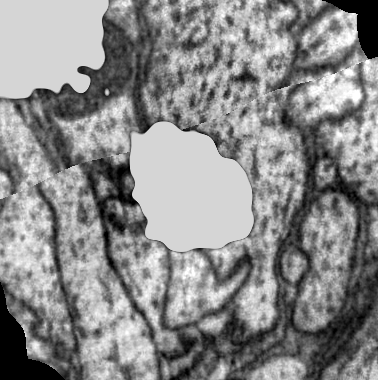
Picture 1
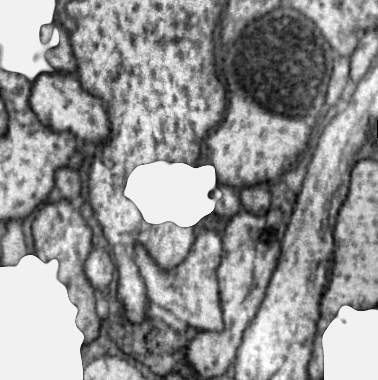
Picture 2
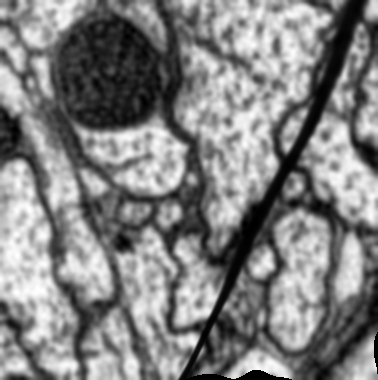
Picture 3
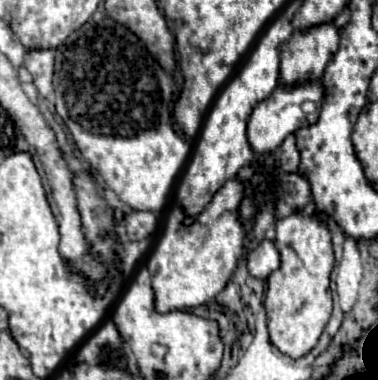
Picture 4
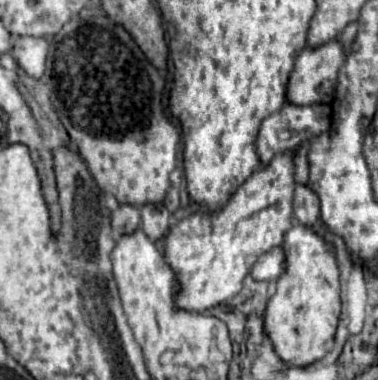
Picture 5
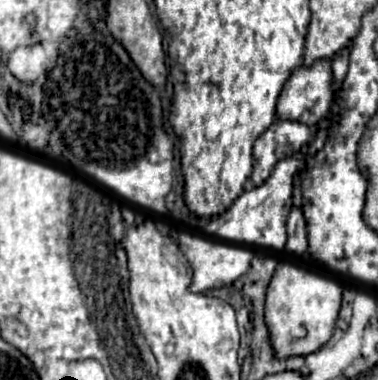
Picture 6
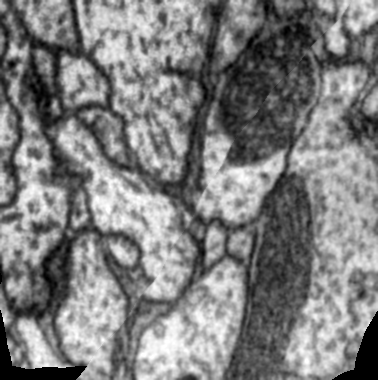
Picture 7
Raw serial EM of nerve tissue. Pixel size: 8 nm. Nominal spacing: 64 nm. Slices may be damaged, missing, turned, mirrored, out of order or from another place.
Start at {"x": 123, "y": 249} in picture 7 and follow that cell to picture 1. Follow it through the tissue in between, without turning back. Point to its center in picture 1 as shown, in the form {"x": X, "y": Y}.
{"x": 293, "y": 263}

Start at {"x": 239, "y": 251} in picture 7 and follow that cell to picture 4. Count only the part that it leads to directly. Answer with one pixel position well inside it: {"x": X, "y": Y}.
{"x": 140, "y": 224}

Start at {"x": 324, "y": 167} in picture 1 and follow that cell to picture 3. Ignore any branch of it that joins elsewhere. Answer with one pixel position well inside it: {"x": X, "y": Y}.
{"x": 294, "y": 182}

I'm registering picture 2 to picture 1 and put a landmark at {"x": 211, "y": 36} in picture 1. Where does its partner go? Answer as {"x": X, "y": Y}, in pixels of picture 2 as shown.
{"x": 154, "y": 31}

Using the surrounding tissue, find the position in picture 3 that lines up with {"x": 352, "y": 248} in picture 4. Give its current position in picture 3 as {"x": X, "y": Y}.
{"x": 350, "y": 250}

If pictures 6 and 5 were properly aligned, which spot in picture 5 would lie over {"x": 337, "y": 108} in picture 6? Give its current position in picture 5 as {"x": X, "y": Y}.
{"x": 341, "y": 97}

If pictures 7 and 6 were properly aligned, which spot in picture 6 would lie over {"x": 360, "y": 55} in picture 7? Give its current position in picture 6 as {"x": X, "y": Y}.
{"x": 4, "y": 65}

